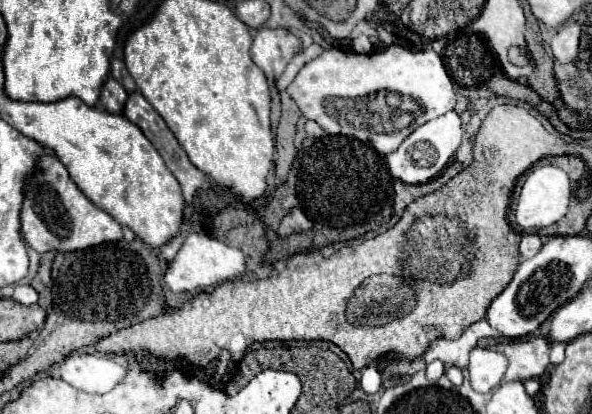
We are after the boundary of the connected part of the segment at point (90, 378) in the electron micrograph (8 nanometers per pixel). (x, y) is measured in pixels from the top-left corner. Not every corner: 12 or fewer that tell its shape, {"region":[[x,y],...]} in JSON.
{"region":[[77,349],[57,363],[63,381],[103,393],[123,379],[113,359]]}

